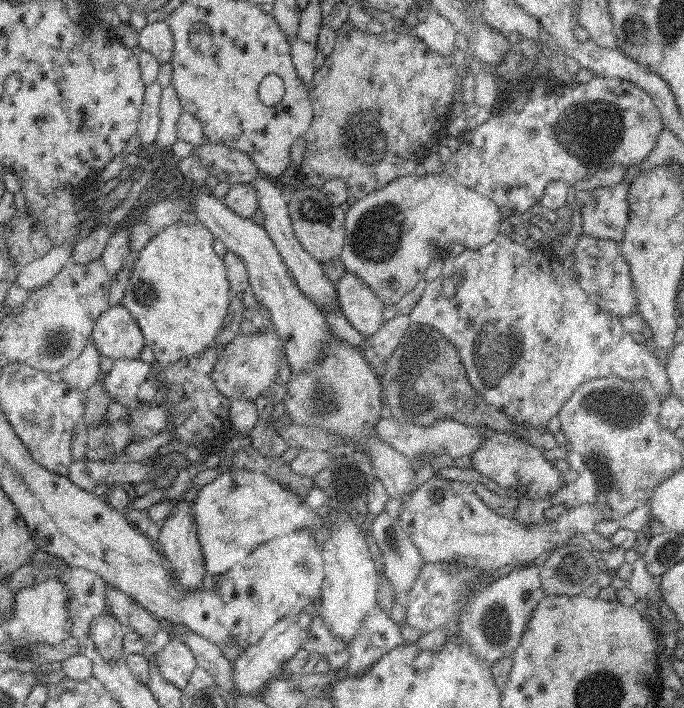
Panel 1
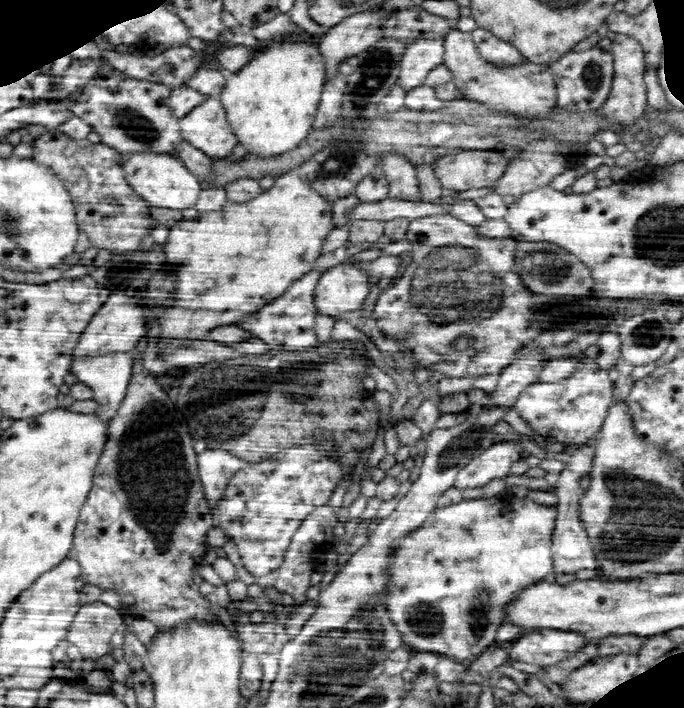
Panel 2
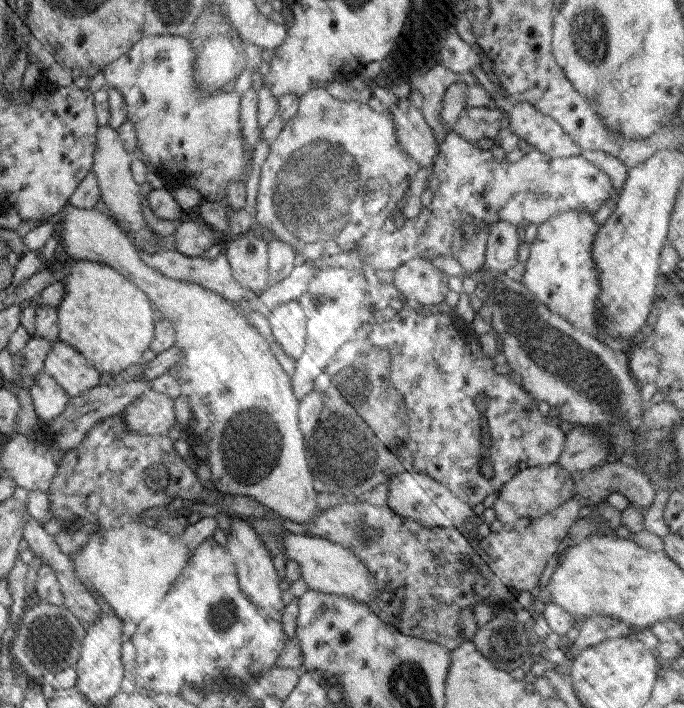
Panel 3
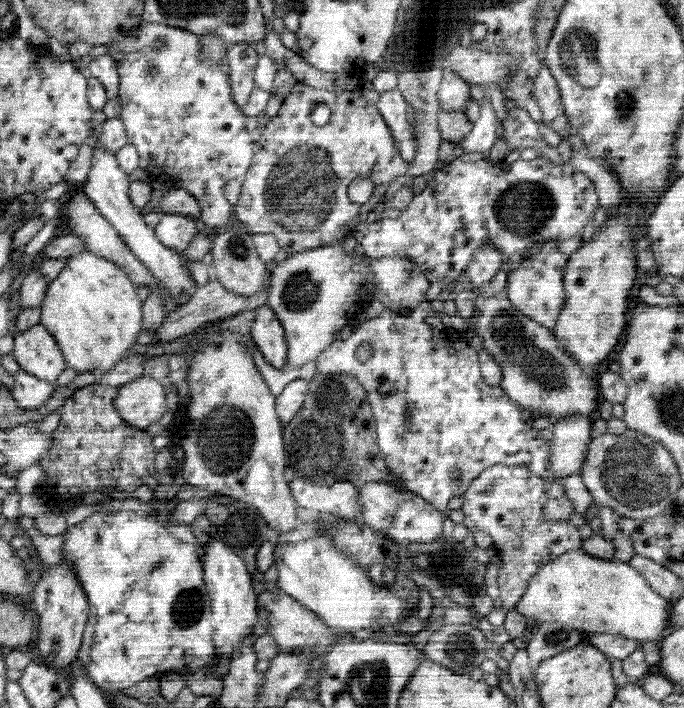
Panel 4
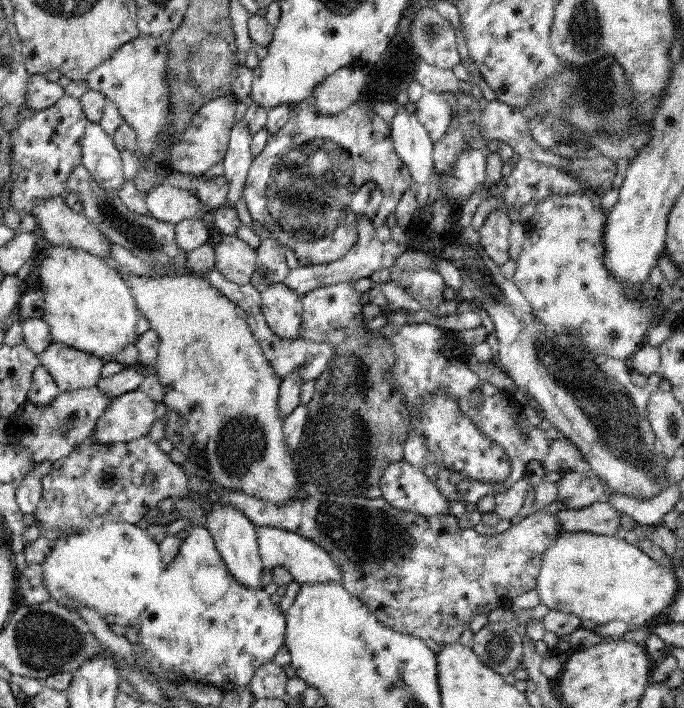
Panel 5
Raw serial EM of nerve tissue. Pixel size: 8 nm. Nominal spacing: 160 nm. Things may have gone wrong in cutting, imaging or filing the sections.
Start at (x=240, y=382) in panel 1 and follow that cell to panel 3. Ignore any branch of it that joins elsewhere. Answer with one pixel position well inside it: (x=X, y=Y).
(x=153, y=413)

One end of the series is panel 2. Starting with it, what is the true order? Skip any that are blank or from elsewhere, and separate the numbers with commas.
2, 5, 3, 4, 1

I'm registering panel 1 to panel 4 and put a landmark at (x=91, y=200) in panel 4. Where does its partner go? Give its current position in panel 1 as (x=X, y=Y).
(x=150, y=175)

